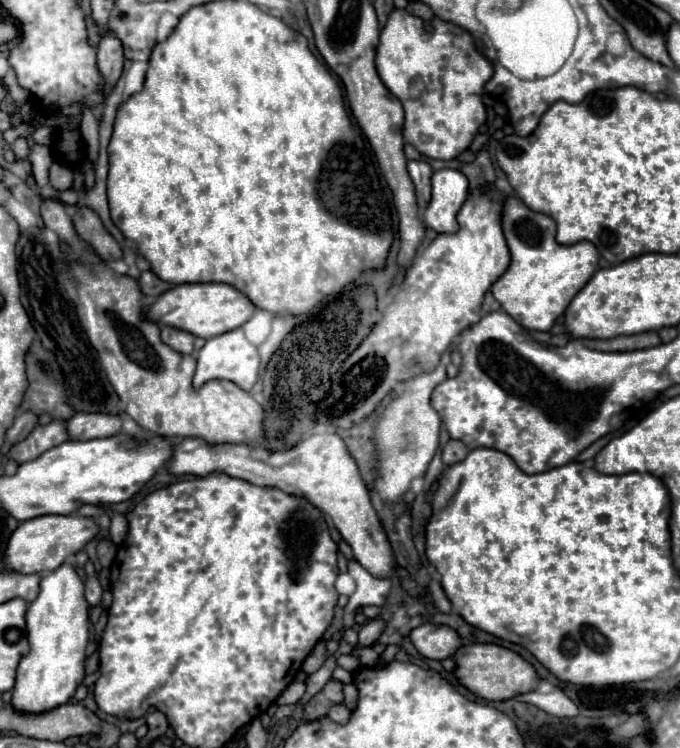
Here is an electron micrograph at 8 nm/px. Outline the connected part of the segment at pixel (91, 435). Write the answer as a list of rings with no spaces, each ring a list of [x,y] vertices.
[[[76,414],[68,420],[66,430],[70,440],[108,438],[120,432],[122,418],[108,418],[108,414]]]

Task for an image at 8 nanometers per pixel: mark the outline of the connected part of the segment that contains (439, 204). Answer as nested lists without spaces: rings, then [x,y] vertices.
[[[436,170],[432,174],[432,200],[424,212],[426,224],[436,232],[456,232],[456,214],[466,198],[468,178],[460,170]]]

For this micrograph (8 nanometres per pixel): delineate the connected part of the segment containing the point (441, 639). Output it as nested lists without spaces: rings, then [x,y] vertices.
[[[420,624],[410,632],[410,642],[414,648],[430,658],[430,660],[444,660],[450,658],[458,646],[462,644],[458,634],[448,626],[436,626],[436,624]]]

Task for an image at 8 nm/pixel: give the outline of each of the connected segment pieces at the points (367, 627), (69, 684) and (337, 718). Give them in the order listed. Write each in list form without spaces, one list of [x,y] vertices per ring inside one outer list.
[[[380,618],[370,620],[370,622],[364,624],[362,630],[358,632],[358,646],[362,646],[362,648],[372,646],[372,644],[378,640],[378,636],[382,634],[382,630],[384,630],[384,620],[380,620]]]
[[[62,564],[58,570],[48,572],[40,580],[40,594],[34,602],[30,602],[26,612],[26,626],[28,626],[28,642],[30,652],[18,664],[16,672],[16,686],[12,690],[12,704],[16,710],[22,712],[44,712],[56,706],[66,704],[78,684],[84,680],[84,658],[86,658],[86,644],[88,644],[88,602],[84,598],[84,582],[74,564]]]
[[[336,704],[328,712],[328,718],[334,720],[334,722],[338,722],[338,724],[346,724],[350,720],[350,716],[352,716],[352,712],[344,704]]]

